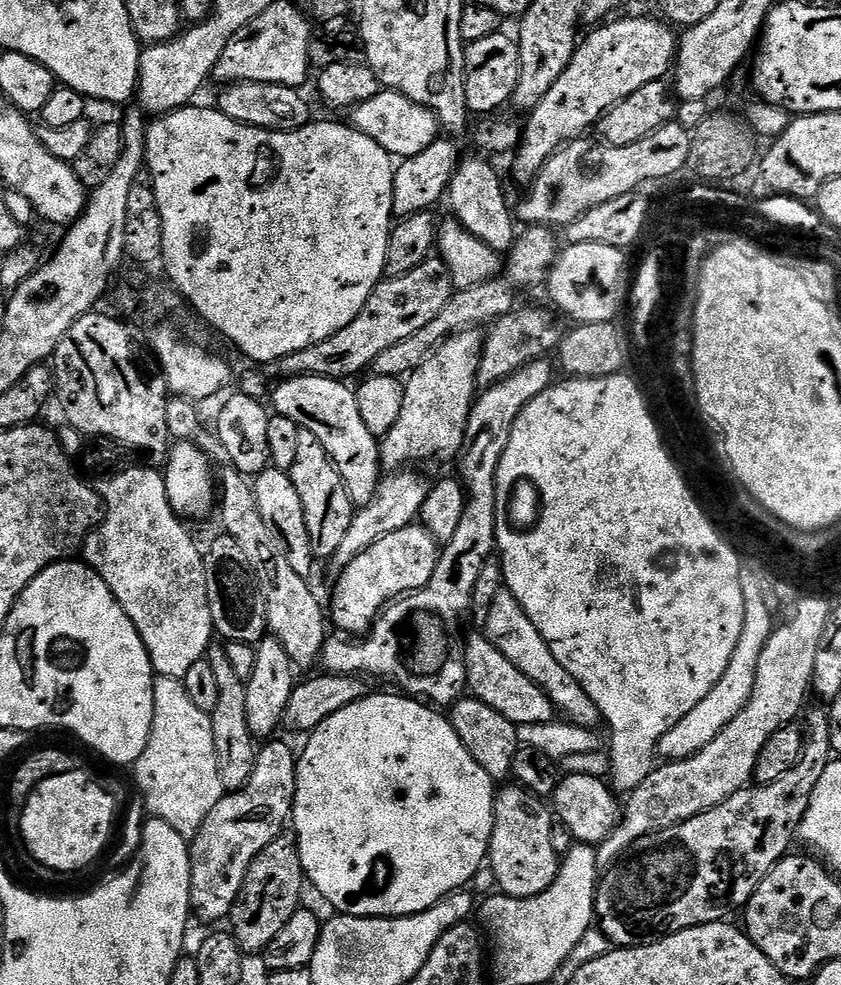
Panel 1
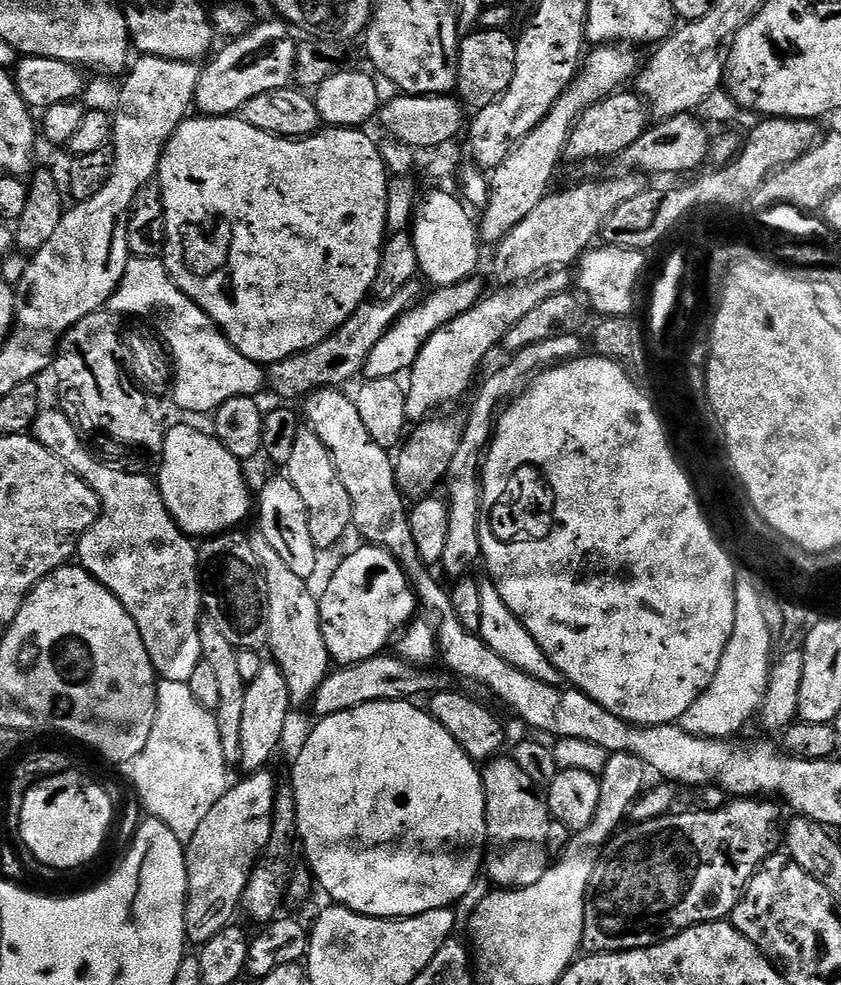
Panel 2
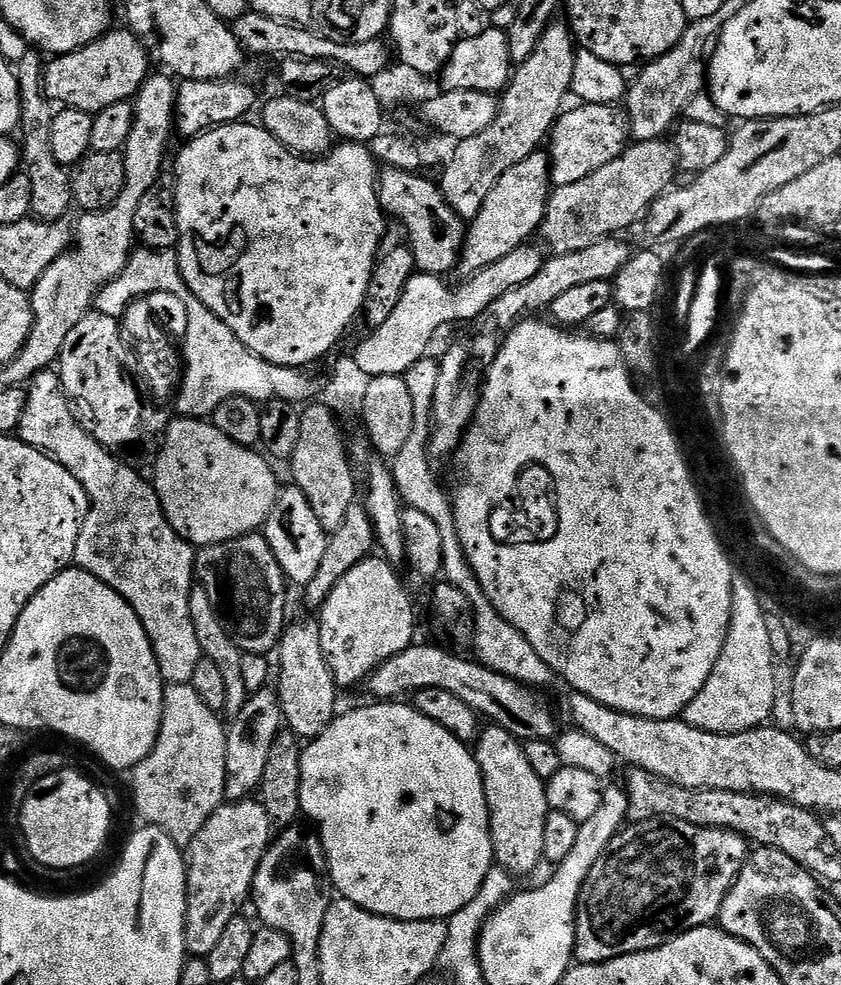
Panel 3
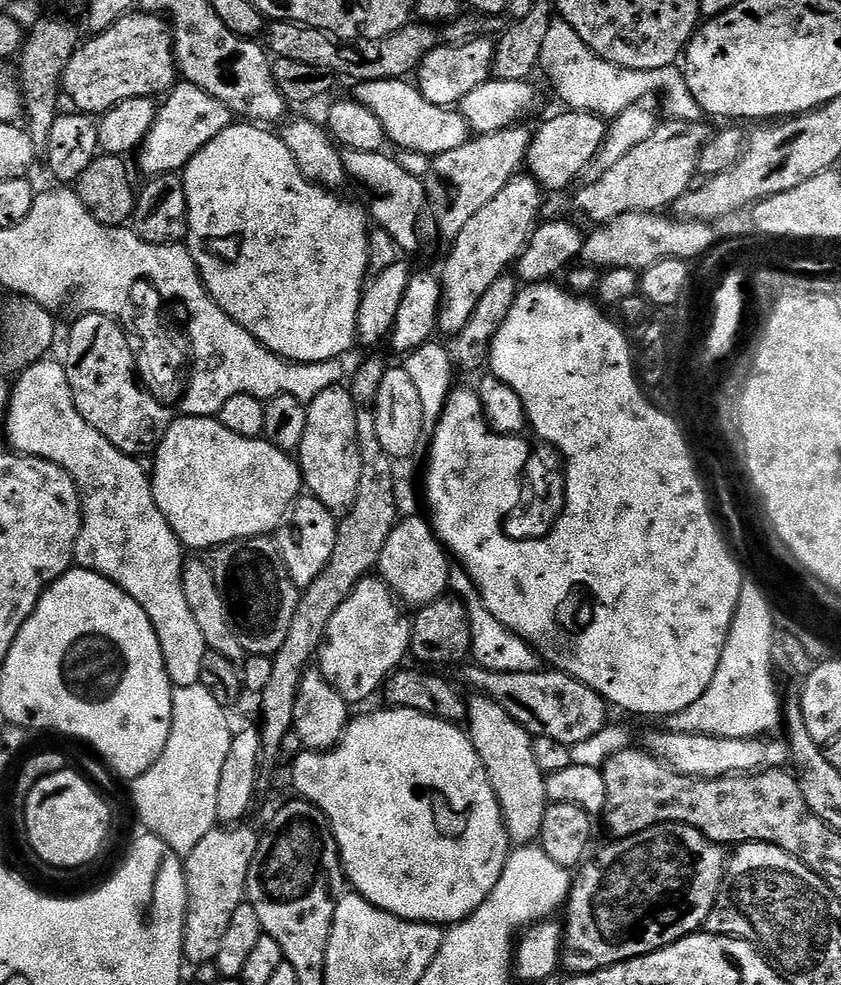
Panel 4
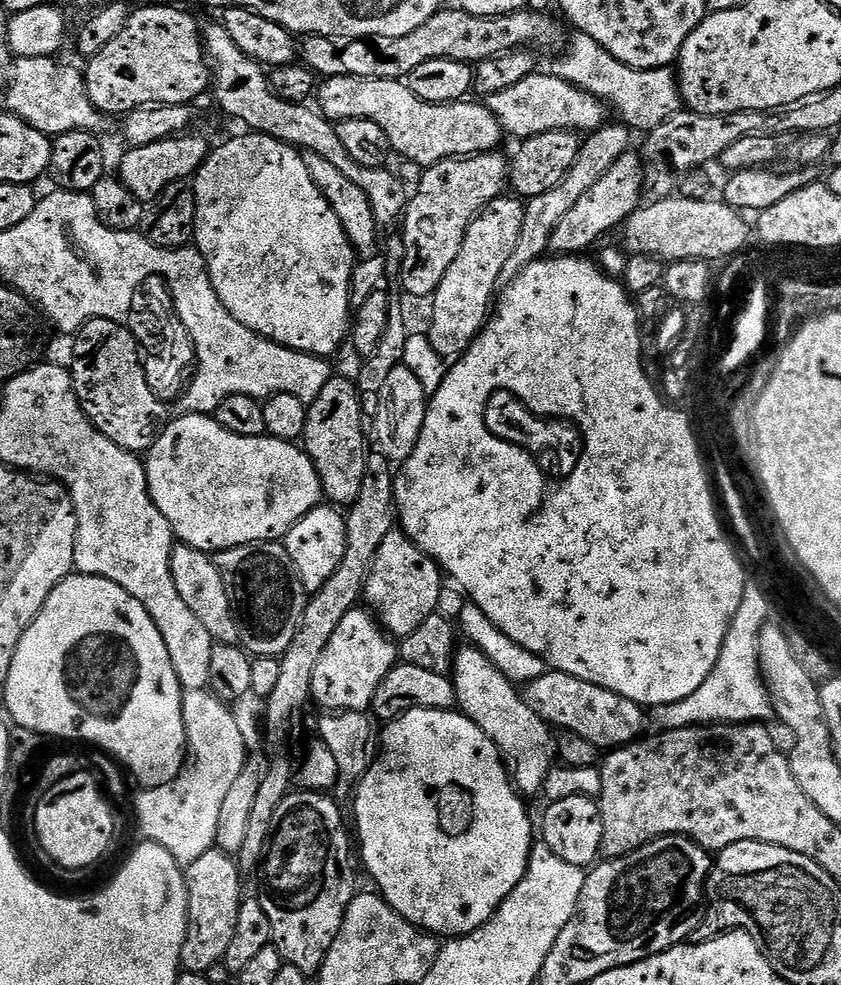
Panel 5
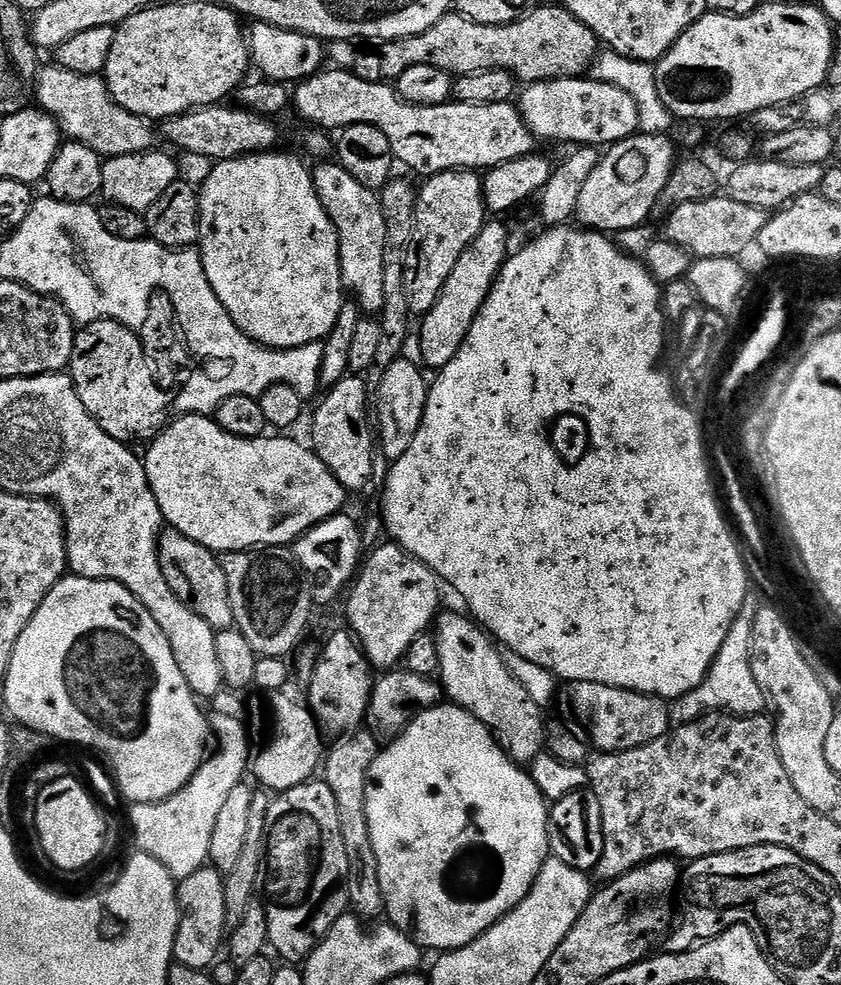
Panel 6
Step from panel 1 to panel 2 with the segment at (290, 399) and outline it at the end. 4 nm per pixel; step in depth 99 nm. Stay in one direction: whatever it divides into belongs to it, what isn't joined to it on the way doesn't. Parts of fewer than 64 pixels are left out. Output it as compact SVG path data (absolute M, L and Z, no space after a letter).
M321 388L305 397L302 407L305 421L330 450L339 478L350 495L353 529L358 530L367 543L386 549L398 560L416 589L417 603L423 611L426 609L433 619L437 614L453 614L451 593L434 578L433 571L418 554L410 530L408 504L398 486L391 453L374 442L359 417L355 401L342 393L339 389Z

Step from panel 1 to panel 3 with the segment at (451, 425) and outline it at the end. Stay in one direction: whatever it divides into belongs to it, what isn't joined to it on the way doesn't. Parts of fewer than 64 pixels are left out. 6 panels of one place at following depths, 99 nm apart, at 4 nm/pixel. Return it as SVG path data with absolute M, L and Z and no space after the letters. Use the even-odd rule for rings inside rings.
M609 238L599 240L586 250L574 250L574 254L562 254L561 256L552 254L544 261L544 266L530 282L523 286L518 286L515 290L510 290L507 294L502 294L498 302L490 310L490 317L503 330L511 330L520 323L535 317L543 310L551 309L554 298L566 294L566 290L571 290L573 286L583 286L586 282L602 282L603 280L615 281L616 275L623 270L630 259L629 245L623 244L620 238ZM628 247L628 248L627 248Z

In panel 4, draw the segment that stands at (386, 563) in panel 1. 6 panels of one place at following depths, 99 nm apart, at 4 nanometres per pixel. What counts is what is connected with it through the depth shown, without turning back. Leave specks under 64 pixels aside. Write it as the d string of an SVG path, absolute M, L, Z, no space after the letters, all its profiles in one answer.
M369 574L354 586L328 626L327 637L318 653L318 670L324 680L349 706L360 704L379 693L385 681L405 662L412 646L412 622L403 616L401 605L379 575Z

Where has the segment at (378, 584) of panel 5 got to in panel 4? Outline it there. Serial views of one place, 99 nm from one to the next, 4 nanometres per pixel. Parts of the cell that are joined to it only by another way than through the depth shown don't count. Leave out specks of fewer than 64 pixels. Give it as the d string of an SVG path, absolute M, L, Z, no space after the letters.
M423 515L421 516L408 516L406 518L404 516L397 520L393 529L390 530L386 544L382 547L378 561L380 579L386 582L386 586L392 591L392 595L396 597L401 605L407 606L409 604L412 610L424 608L430 602L434 602L439 596L443 596L449 591L454 567L448 549L441 544L431 523Z

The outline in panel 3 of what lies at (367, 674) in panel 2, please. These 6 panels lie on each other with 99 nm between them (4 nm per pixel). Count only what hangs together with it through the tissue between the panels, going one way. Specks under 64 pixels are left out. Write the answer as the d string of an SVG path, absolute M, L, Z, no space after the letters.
M413 643L412 647L402 650L402 654L394 654L394 658L382 662L382 666L372 671L366 688L376 695L373 697L377 701L396 702L422 690L446 690L462 698L462 702L479 712L485 721L502 726L502 730L510 730L510 734L514 734L521 742L551 741L557 735L556 716L537 689L506 678L506 674L490 670L475 658L467 660L464 657L467 655L457 654L447 647L444 649L436 644L420 643Z

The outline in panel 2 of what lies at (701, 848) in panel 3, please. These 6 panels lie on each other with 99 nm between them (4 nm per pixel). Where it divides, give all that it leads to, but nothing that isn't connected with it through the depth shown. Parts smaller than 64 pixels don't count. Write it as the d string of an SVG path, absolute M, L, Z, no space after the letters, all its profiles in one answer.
M732 798L727 801L725 808L712 808L709 812L680 812L673 811L666 816L659 816L654 820L644 820L633 823L632 829L621 831L608 841L608 847L600 853L600 861L596 863L596 869L592 875L592 886L588 893L588 905L584 915L584 942L583 947L593 953L602 952L629 952L639 948L648 948L652 944L660 944L664 940L674 938L682 934L688 928L699 924L713 924L715 920L727 921L732 911L738 906L738 902L748 889L748 884L754 878L754 874L763 866L764 861L777 851L776 839L781 839L782 820L780 824L781 805L772 798Z

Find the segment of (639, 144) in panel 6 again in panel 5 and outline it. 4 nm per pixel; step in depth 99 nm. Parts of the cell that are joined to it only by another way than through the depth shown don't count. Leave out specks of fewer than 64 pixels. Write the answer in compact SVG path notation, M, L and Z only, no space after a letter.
M629 150L622 153L614 166L610 166L610 170L606 170L606 174L602 174L602 178L598 178L598 182L594 182L594 186L590 186L590 190L586 190L586 194L582 194L582 198L578 198L574 206L570 206L570 210L566 210L566 214L554 226L552 236L548 239L548 248L553 253L587 253L587 248L599 236L606 235L616 223L617 227L628 219L633 210L641 207L640 188L642 189L644 170L641 157L637 153L635 156L634 152Z

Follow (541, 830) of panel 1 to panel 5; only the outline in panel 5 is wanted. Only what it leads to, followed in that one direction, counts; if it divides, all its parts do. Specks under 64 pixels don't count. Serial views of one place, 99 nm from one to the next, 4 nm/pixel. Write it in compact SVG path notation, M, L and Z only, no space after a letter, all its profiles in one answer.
M464 646L457 651L450 677L456 691L456 708L468 716L496 748L517 792L525 797L535 792L537 795L543 789L550 767L546 748L549 725L530 710L517 685L511 684L506 674L502 674L502 670L498 670L498 666L477 648Z

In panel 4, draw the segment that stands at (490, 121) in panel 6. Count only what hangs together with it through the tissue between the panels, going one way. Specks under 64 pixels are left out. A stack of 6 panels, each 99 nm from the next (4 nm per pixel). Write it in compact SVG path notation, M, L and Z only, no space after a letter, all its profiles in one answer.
M407 79L361 80L355 88L354 99L378 117L378 122L382 122L385 137L408 152L435 158L446 154L446 150L458 150L458 146L470 139L469 124L458 110L426 102L415 83Z

